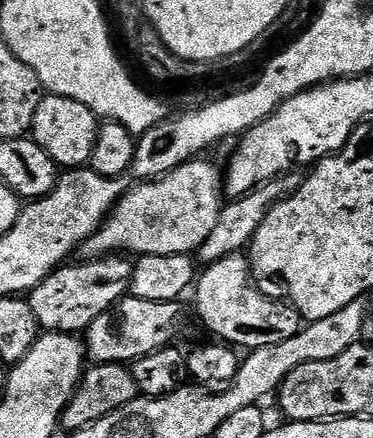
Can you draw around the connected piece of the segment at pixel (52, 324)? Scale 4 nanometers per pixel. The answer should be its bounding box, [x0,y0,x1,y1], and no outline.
[28,255,134,334]

